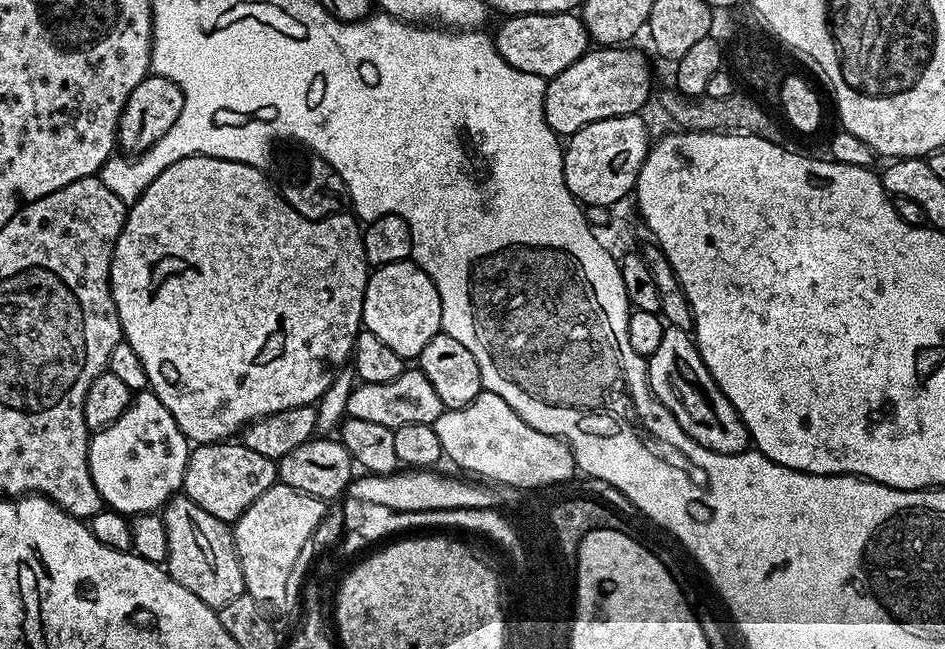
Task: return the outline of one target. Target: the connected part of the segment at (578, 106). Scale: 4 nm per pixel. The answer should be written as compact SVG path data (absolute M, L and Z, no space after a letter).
M596 46L584 53L574 66L566 66L547 81L544 90L544 117L557 136L572 136L582 126L606 118L635 116L652 92L648 60L632 46Z

